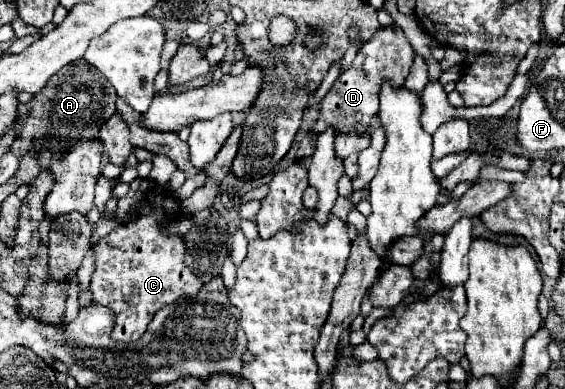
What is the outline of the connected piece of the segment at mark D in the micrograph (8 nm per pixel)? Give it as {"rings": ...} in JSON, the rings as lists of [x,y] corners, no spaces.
{"rings":[[[393,25],[387,29],[379,29],[375,37],[369,39],[359,49],[351,67],[341,71],[339,79],[323,97],[315,131],[323,133],[325,129],[333,127],[335,133],[357,133],[357,135],[367,133],[367,129],[371,127],[371,119],[379,111],[379,89],[383,81],[389,81],[395,89],[399,89],[409,75],[413,59],[415,59],[415,51],[399,27]]]}

